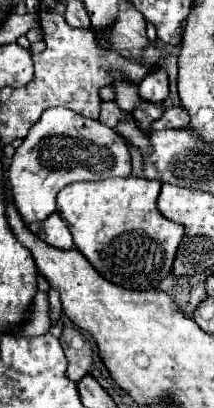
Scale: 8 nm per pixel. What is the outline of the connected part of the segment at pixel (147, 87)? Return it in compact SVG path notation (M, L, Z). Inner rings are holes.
M158 68L150 72L142 82L140 82L140 98L148 102L158 102L162 104L168 98L168 74Z

